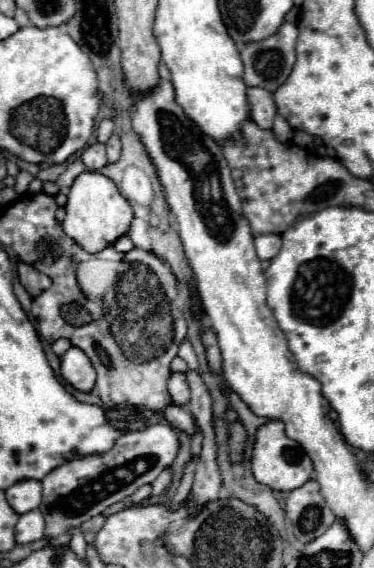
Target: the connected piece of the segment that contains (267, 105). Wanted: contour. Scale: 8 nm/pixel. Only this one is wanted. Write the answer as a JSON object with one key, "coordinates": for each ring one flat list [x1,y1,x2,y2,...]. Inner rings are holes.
{"coordinates":[[249,88,247,102,251,108,251,120,255,120,259,128,269,130,273,126,275,114,277,114,273,94,269,90,263,90,263,88]]}

